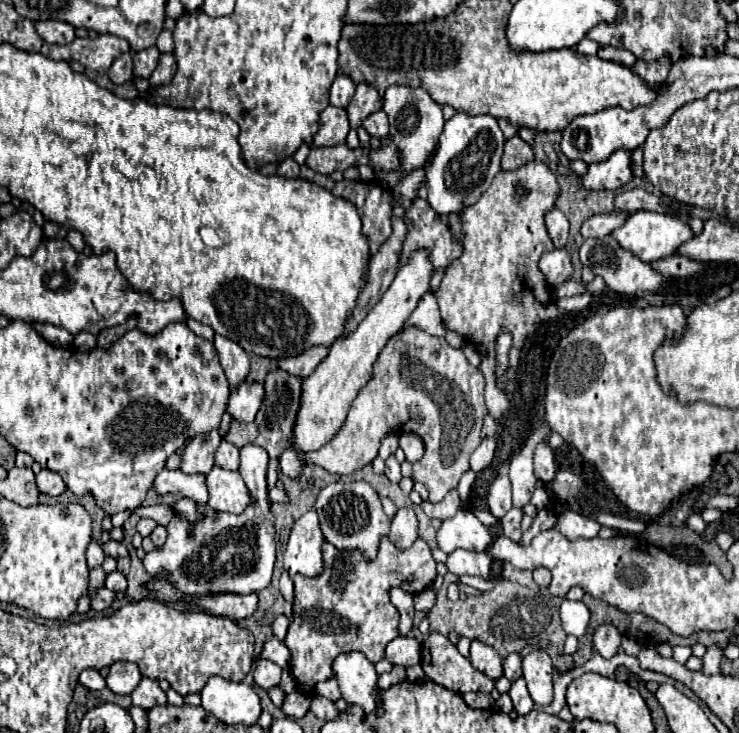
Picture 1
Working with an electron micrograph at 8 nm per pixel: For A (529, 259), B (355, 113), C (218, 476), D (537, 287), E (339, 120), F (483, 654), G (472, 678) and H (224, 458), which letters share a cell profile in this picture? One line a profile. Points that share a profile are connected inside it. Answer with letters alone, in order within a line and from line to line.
A D
B
C
E
F
G
H

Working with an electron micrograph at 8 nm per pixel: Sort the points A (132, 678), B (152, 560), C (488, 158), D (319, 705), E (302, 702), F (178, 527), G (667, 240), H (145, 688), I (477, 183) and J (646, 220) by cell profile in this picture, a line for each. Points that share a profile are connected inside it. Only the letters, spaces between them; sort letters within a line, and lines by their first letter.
A
B F
C I
D
E
G J
H

